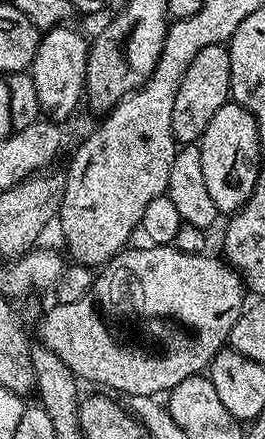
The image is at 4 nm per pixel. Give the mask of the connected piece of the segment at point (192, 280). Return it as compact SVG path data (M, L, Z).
M131 245L114 255L94 276L89 293L81 301L59 303L43 319L42 346L57 353L80 380L99 382L100 388L120 391L123 397L159 397L181 381L206 372L215 355L224 350L233 325L245 310L245 284L239 272L222 258L210 259L207 253L186 255L174 245L142 246Z

